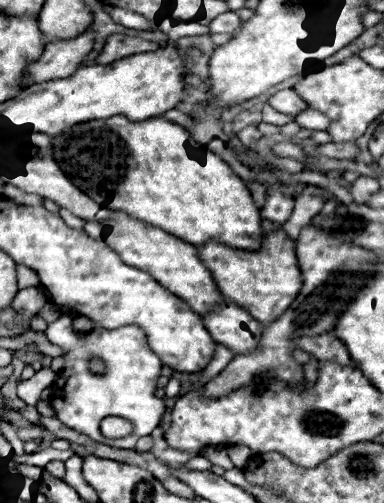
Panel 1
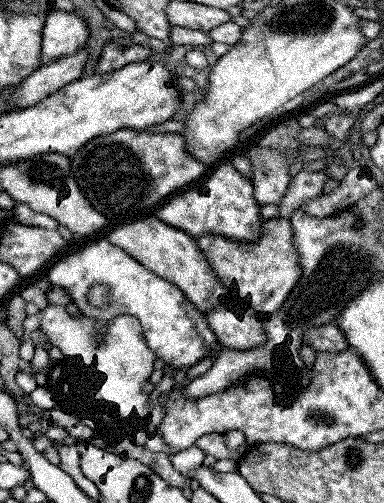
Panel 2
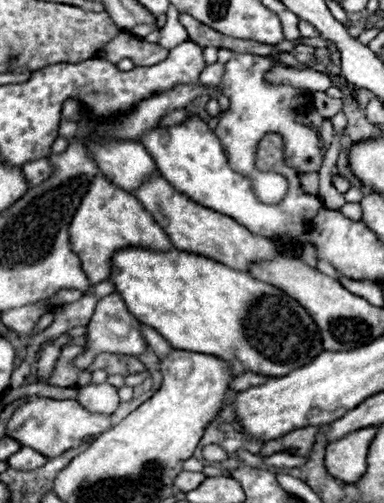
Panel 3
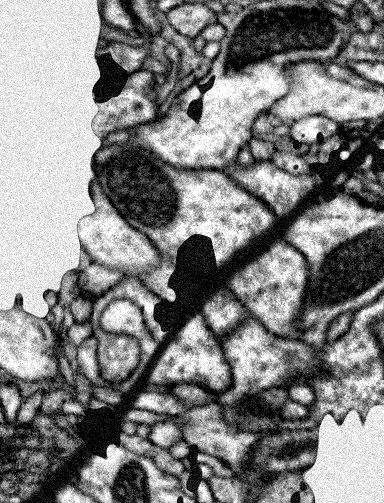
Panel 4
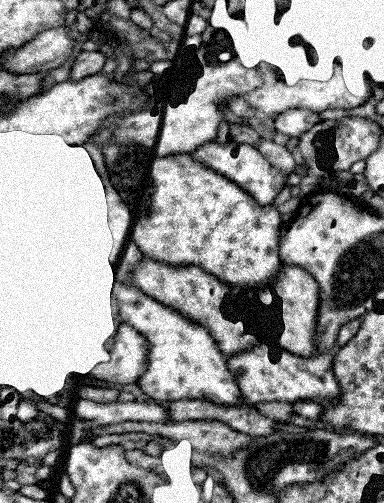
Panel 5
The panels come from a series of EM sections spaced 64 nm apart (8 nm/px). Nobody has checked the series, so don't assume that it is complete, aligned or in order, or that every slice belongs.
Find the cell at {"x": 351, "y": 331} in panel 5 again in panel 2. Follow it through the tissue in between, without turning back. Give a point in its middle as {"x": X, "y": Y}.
{"x": 328, "y": 338}

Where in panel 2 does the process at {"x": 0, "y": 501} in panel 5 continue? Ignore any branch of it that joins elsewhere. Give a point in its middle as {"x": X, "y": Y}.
{"x": 9, "y": 476}

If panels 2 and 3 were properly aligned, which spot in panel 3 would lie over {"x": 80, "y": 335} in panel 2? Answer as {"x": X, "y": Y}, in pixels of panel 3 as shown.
{"x": 288, "y": 147}

